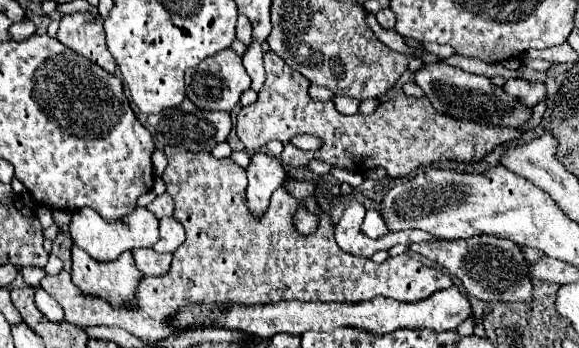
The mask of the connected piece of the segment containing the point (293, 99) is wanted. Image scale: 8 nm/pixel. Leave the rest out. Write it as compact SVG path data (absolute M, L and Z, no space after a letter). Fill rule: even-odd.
M276 53L264 55L266 83L258 91L254 105L242 107L238 113L236 131L248 151L262 149L270 139L284 143L282 161L290 167L306 167L312 159L330 163L348 171L368 171L384 167L390 177L406 177L412 169L428 167L442 161L480 161L502 143L520 139L522 131L514 127L492 127L478 121L454 119L436 111L426 97L412 99L398 95L384 101L370 115L342 115L332 101L314 101L308 95L308 81L302 73L290 69ZM300 133L318 135L324 145L318 151L300 151L290 139Z

